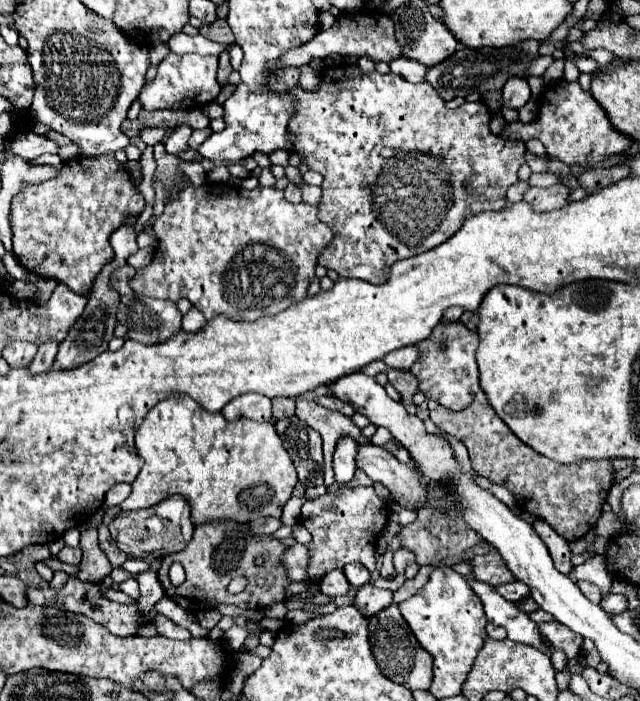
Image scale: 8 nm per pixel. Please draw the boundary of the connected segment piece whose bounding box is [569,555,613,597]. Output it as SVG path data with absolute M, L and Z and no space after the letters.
M595 555L595 557L587 559L585 563L573 567L573 571L569 573L569 577L575 579L575 581L585 579L585 581L597 585L601 597L609 595L609 589L611 589L611 583L613 583L611 575L607 575L607 567L603 563L603 555Z

